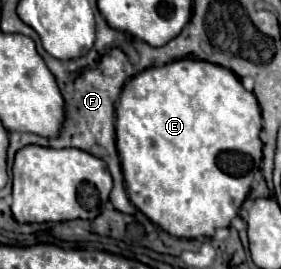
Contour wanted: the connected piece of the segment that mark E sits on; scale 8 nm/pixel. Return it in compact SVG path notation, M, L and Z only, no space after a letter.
M176 59L170 61L162 67L152 67L152 69L144 69L142 73L134 75L122 89L120 101L116 105L116 149L120 155L120 163L122 163L122 173L124 173L124 183L126 183L126 191L130 201L156 225L160 225L164 231L168 231L174 237L212 237L216 229L220 227L228 227L230 221L238 215L238 209L242 205L242 201L246 199L252 179L254 179L254 171L260 167L262 163L262 139L260 139L260 129L262 129L262 115L260 115L260 107L258 101L254 97L254 93L246 91L240 83L240 79L224 67L218 67L214 63L206 63L200 59Z

